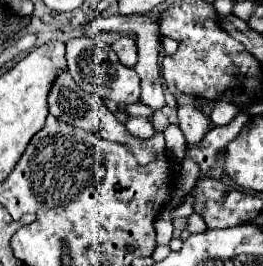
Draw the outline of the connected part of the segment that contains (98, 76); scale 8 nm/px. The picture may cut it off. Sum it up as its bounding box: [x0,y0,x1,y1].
[65,37,141,105]

